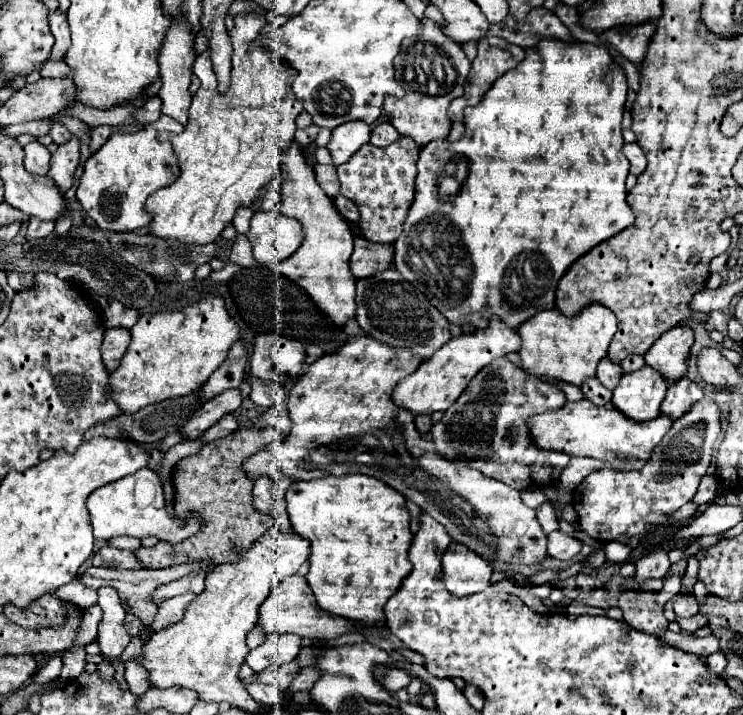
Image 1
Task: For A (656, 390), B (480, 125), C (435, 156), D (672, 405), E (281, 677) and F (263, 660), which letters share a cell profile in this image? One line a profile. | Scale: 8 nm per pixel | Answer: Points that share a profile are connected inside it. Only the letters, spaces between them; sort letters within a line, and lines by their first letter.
A
B C
D
E
F

